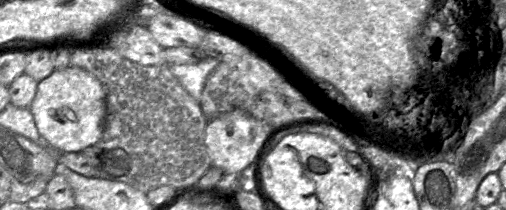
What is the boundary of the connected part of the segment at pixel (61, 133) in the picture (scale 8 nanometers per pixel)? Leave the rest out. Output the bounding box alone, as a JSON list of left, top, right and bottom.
[29,66,106,153]

